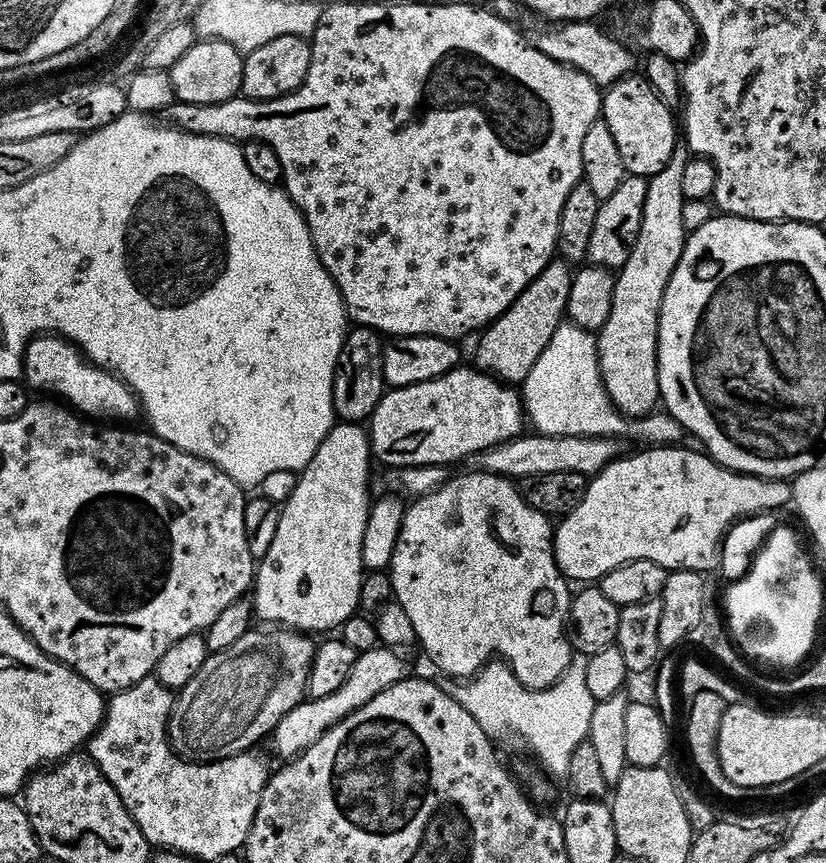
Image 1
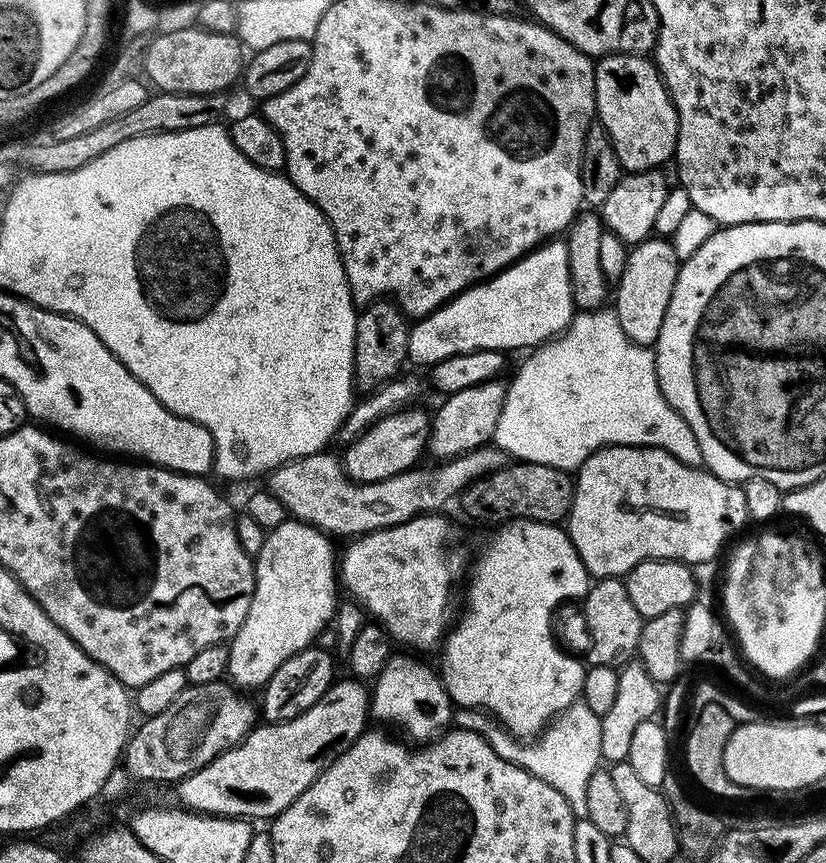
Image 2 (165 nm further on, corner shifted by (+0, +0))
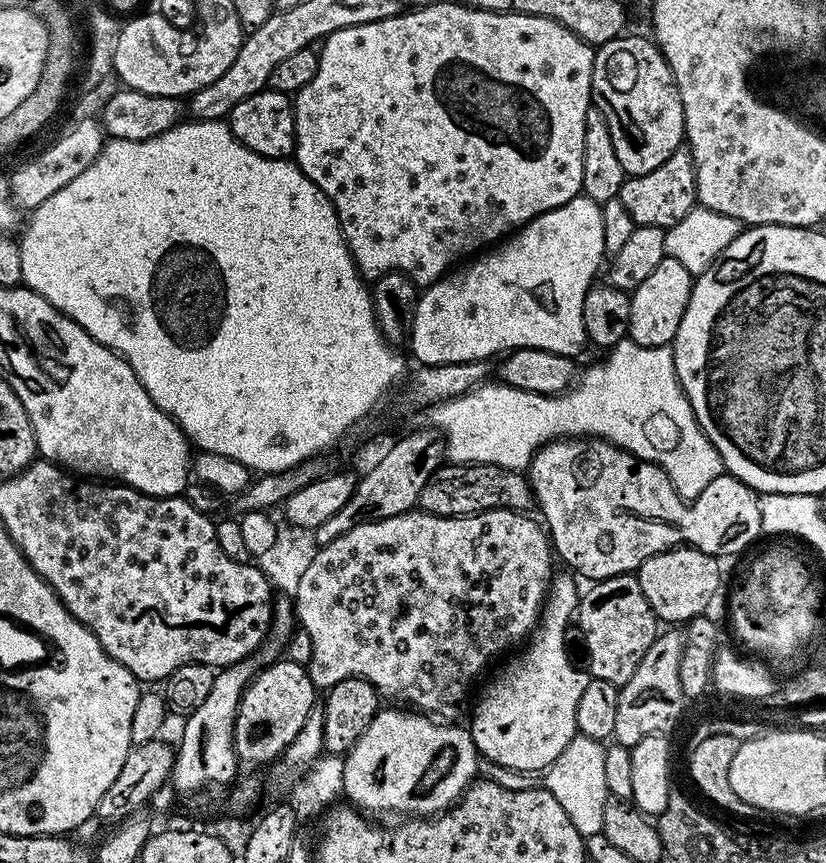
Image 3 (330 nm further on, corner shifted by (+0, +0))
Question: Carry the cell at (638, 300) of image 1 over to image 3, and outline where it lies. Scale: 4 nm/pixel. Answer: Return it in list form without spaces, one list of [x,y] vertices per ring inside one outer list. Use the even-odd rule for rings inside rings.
[[[670,255],[665,256],[654,274],[648,275],[646,282],[638,286],[630,294],[630,326],[628,336],[638,346],[647,348],[667,348],[678,334],[678,322],[682,322],[682,314],[686,314],[686,302],[690,302],[694,277],[682,262]]]

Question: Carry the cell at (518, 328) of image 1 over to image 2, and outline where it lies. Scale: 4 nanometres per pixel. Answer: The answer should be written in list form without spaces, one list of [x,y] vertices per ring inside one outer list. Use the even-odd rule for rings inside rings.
[[[497,378],[487,380],[478,386],[470,386],[466,390],[458,390],[451,393],[440,404],[440,409],[430,416],[430,427],[428,430],[427,455],[437,461],[452,460],[455,456],[483,448],[496,435],[498,418],[502,414],[504,399],[508,393],[505,381]]]

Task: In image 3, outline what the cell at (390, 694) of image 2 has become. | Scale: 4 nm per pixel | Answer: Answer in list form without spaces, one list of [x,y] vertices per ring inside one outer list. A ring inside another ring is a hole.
[[[404,706],[381,707],[365,732],[343,757],[345,797],[365,813],[401,812],[404,818],[427,818],[447,812],[478,776],[478,753],[472,733]]]

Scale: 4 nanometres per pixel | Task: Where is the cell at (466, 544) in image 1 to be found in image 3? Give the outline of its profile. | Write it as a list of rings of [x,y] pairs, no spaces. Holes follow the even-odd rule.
[[[553,575],[538,627],[523,649],[524,656],[510,661],[489,682],[472,712],[472,741],[477,753],[489,764],[521,774],[543,773],[578,734],[578,702],[590,676],[587,671],[579,672],[572,665],[564,645],[564,631],[568,628],[568,620],[570,624],[573,619],[581,597],[581,593],[576,592],[577,581],[568,576]]]

